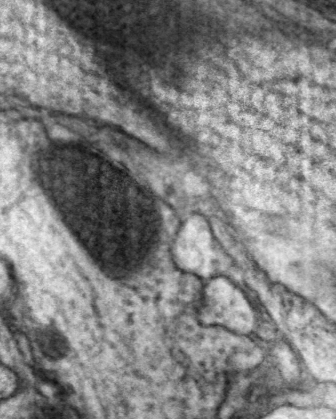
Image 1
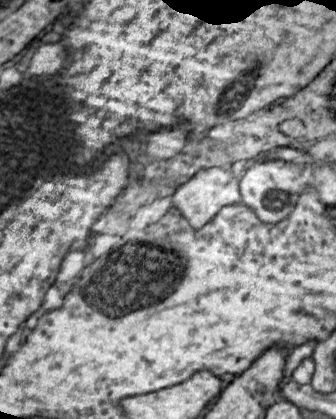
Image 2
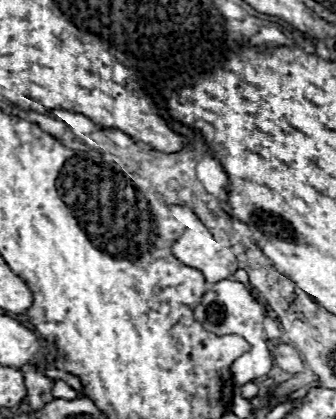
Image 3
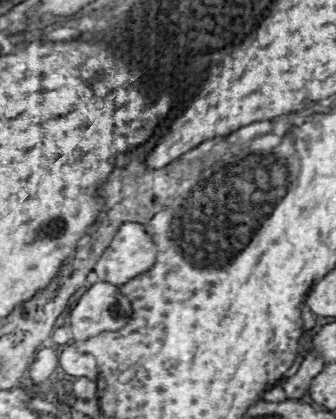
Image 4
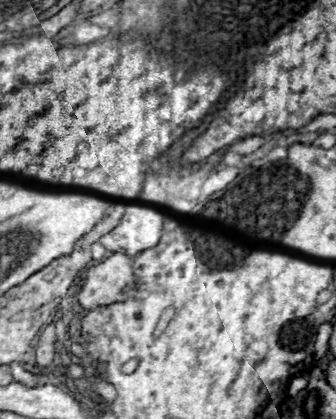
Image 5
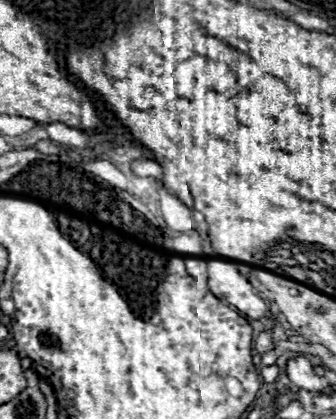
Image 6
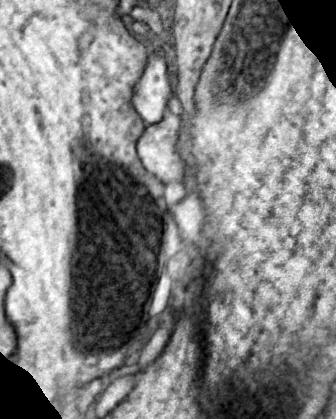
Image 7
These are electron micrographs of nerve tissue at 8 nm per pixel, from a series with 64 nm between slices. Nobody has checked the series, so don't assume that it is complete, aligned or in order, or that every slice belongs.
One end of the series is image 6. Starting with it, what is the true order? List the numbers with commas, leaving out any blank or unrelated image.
6, 7, 5, 1, 4, 3, 2

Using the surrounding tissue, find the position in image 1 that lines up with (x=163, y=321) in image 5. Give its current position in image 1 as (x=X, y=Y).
(x=173, y=344)

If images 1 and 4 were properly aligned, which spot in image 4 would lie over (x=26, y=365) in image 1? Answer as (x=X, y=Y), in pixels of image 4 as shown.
(x=299, y=373)

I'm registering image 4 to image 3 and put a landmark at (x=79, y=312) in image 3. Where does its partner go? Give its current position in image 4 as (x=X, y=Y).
(x=258, y=314)

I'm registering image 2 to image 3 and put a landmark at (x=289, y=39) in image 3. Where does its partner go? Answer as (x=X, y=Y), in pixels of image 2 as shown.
(x=49, y=37)

